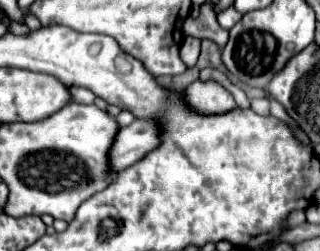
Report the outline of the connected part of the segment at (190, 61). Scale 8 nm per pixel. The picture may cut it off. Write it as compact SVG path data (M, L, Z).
M184 38L182 46L180 46L180 58L184 58L184 64L186 66L194 66L196 60L198 60L198 54L200 54L200 40L198 38Z

